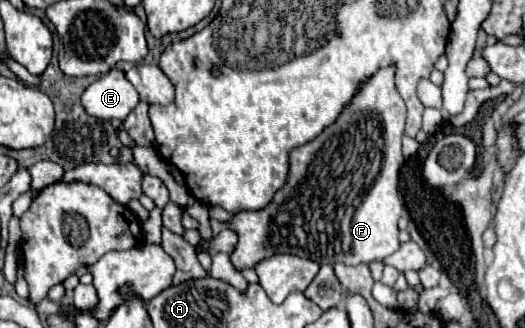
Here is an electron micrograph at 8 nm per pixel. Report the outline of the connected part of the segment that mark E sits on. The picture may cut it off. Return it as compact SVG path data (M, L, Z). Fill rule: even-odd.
M111 69L107 75L93 81L83 93L83 107L97 119L123 121L139 103L137 89L127 81L125 73Z

